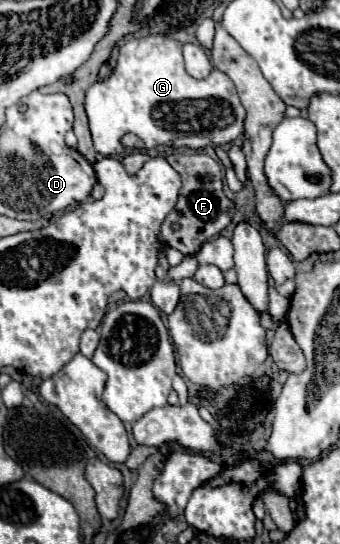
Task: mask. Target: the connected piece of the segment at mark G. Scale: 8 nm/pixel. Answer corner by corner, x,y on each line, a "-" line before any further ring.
164,34
134,38
122,44
114,72
106,80
102,82
98,80
96,84
88,88
84,108
86,108
96,152
110,158
122,156
122,136
126,134
136,134
138,138
142,138
146,150
158,148
160,144
172,146
172,148
186,146
192,150
200,150
210,144
224,146
244,134
244,118
246,118
246,110
230,78
226,78
224,72
220,72
218,68
214,68
208,78
202,78
202,80
192,78
184,70
182,44

